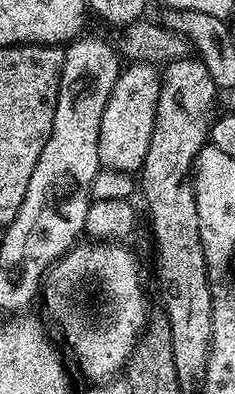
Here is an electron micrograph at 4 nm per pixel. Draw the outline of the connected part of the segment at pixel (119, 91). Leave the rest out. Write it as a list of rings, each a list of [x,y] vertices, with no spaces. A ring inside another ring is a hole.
[[[131,63],[115,80],[100,121],[99,163],[103,169],[131,175],[143,167],[153,135],[160,76],[160,70],[154,64]]]

